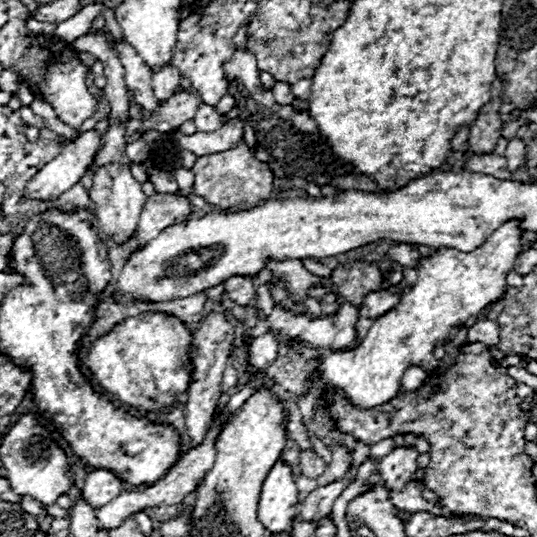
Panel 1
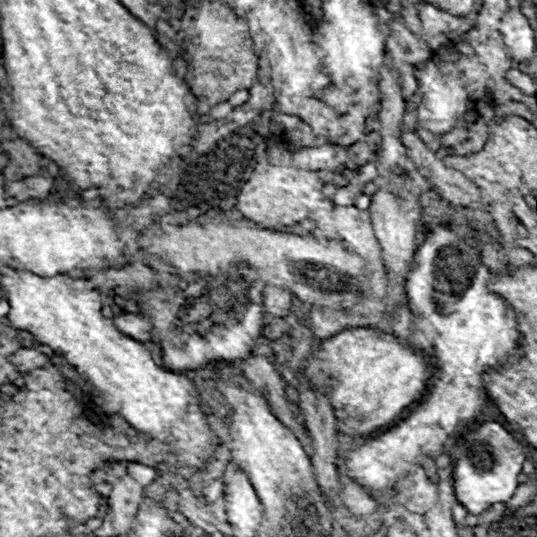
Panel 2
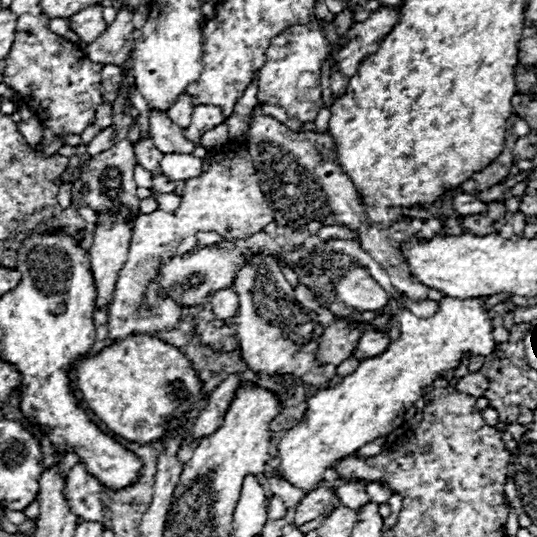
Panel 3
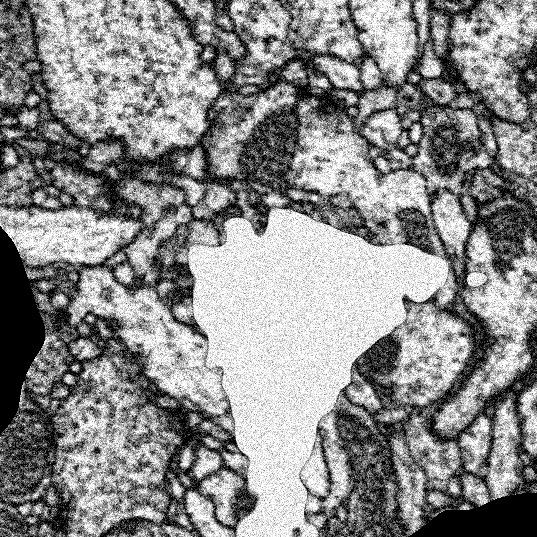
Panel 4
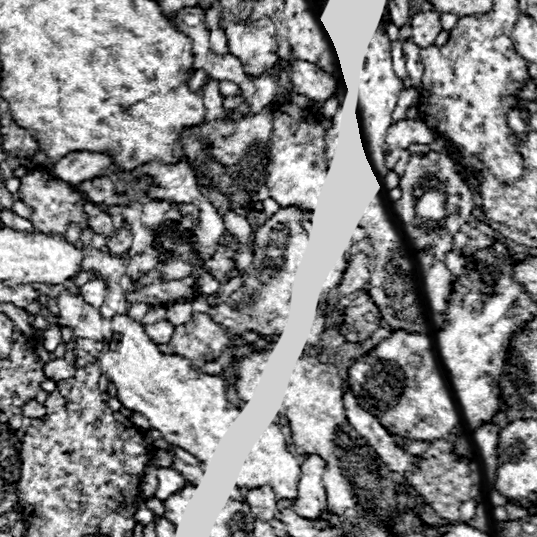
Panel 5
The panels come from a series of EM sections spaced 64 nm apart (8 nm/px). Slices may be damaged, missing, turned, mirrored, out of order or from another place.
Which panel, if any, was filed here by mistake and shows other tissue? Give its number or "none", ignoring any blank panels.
none

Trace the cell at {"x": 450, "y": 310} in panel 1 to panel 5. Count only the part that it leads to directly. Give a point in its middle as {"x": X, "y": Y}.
{"x": 189, "y": 410}

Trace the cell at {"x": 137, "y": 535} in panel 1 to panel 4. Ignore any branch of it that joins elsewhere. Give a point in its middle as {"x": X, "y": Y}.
{"x": 473, "y": 488}

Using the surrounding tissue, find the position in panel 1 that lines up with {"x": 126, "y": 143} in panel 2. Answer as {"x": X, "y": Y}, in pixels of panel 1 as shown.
{"x": 383, "y": 120}

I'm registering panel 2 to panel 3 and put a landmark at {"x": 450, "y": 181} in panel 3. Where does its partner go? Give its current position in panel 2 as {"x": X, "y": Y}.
{"x": 60, "y": 158}

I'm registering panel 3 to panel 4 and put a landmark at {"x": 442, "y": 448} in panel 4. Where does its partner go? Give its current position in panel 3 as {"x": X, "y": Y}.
{"x": 121, "y": 489}

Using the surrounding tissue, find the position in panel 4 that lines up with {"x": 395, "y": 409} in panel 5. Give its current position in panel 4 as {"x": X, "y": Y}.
{"x": 390, "y": 380}

